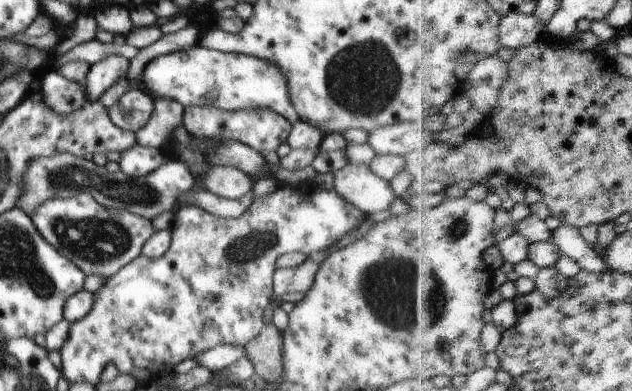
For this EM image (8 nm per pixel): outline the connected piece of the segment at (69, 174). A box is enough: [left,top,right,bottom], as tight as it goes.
[16,154,195,221]

